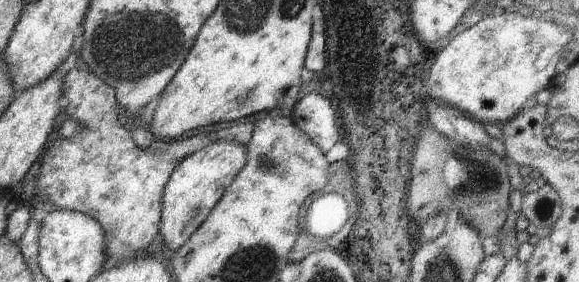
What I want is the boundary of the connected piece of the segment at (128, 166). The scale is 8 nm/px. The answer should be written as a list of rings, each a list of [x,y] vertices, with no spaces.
[[[71,69],[65,75],[63,85],[64,116],[76,120],[81,130],[72,137],[66,139],[56,139],[44,149],[42,165],[40,165],[40,175],[36,181],[36,197],[42,201],[47,201],[45,206],[62,210],[74,210],[85,213],[93,217],[102,226],[107,241],[109,266],[119,266],[122,262],[133,260],[154,241],[158,235],[159,223],[163,204],[163,195],[166,182],[175,170],[175,167],[184,159],[191,156],[194,152],[199,152],[206,146],[218,140],[228,139],[228,141],[240,141],[244,146],[252,137],[252,123],[244,123],[242,131],[238,127],[238,137],[232,133],[236,127],[226,127],[220,131],[214,131],[212,135],[208,133],[198,133],[189,139],[170,140],[154,139],[147,149],[139,149],[131,138],[129,127],[118,123],[114,117],[114,108],[117,103],[116,92],[106,83],[102,83],[99,77],[94,77],[88,71]]]

